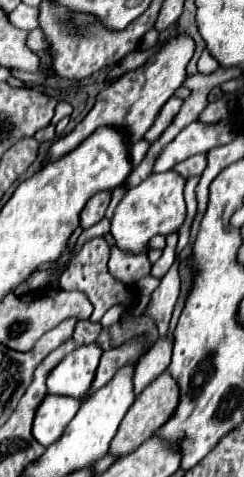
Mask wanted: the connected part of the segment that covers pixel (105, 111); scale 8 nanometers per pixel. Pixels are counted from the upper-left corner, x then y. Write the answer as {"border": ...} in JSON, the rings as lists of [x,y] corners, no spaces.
{"border":[[[180,35],[178,39],[170,41],[164,49],[160,49],[158,53],[154,53],[146,65],[128,71],[126,75],[122,75],[118,81],[114,81],[112,85],[108,85],[104,91],[100,91],[94,107],[90,109],[90,113],[76,125],[76,129],[60,139],[56,139],[52,143],[52,147],[46,153],[44,163],[54,161],[66,153],[70,153],[72,149],[76,149],[84,139],[88,139],[98,127],[116,127],[124,133],[126,141],[132,145],[138,139],[144,137],[144,133],[152,127],[158,111],[162,109],[162,105],[172,97],[172,93],[182,85],[184,77],[186,77],[186,65],[190,61],[194,53],[194,41],[186,35]]]}

